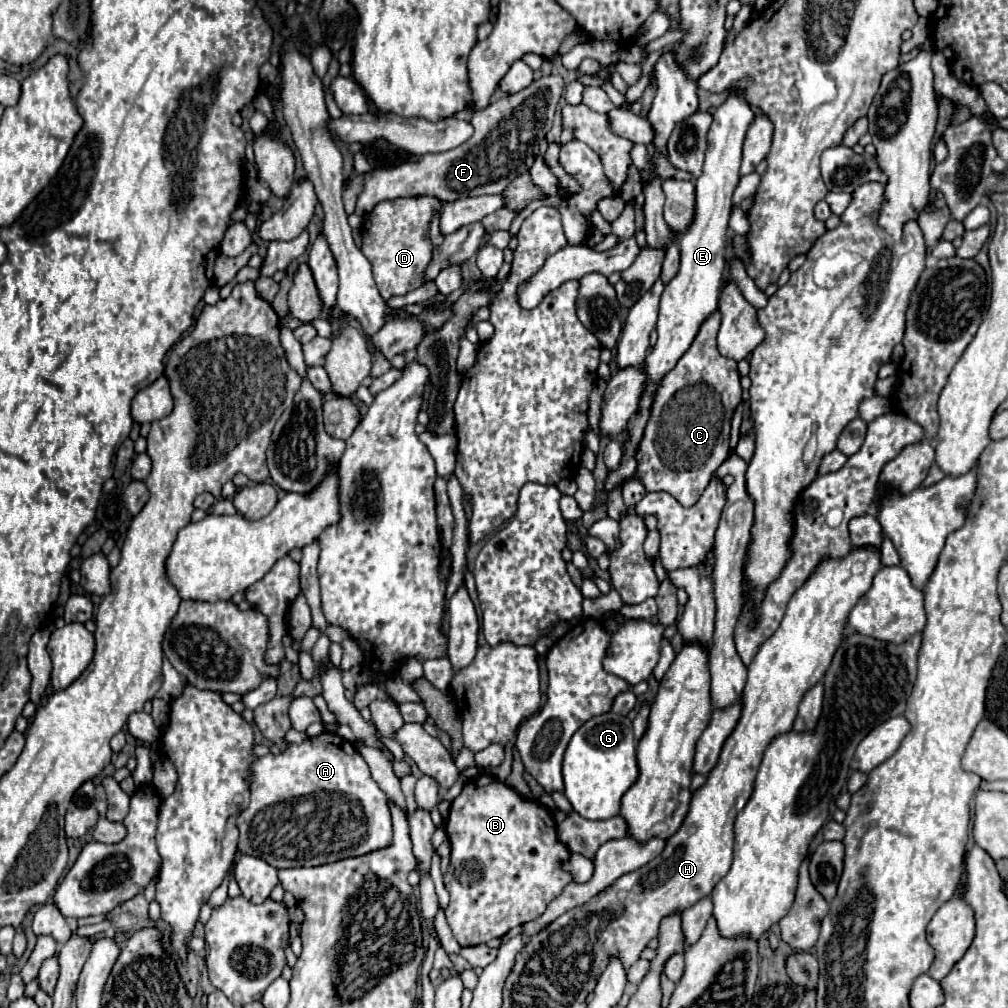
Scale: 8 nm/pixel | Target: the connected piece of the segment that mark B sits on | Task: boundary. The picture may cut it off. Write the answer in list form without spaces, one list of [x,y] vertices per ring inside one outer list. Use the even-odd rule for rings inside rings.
[[[481,772],[463,784],[461,794],[451,804],[445,832],[451,844],[451,862],[445,874],[445,888],[451,894],[451,902],[445,916],[461,946],[503,938],[511,928],[543,914],[547,904],[573,882],[573,874],[563,868],[563,862],[569,860],[571,852],[557,836],[553,810],[535,800],[523,798],[511,786],[499,782],[487,772]]]

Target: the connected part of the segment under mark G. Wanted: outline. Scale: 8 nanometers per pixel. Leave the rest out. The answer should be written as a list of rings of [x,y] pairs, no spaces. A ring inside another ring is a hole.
[[[615,712],[593,716],[573,734],[563,758],[563,792],[579,816],[589,820],[617,816],[621,796],[637,782],[637,778],[639,766],[635,758],[635,738],[627,716]]]

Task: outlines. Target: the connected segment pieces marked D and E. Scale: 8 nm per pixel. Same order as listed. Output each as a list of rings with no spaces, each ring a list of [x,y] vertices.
[[[413,196],[379,202],[363,222],[363,246],[361,252],[373,266],[373,278],[379,294],[387,300],[391,296],[403,296],[425,282],[425,270],[433,260],[433,244],[429,238],[429,224],[435,212],[441,212],[441,200],[435,196]]]
[[[733,90],[723,104],[719,104],[713,112],[713,122],[707,132],[707,150],[705,150],[705,166],[701,178],[695,180],[695,222],[689,226],[687,234],[679,238],[679,248],[681,248],[681,266],[677,276],[667,284],[663,296],[661,296],[661,306],[659,306],[659,322],[657,322],[657,334],[659,340],[653,346],[651,354],[645,358],[645,370],[649,376],[647,390],[641,398],[639,412],[635,420],[629,424],[629,442],[625,444],[627,454],[621,460],[619,470],[609,472],[605,480],[605,490],[609,492],[617,484],[623,484],[635,476],[637,462],[635,462],[635,448],[643,436],[643,426],[649,418],[649,408],[651,408],[651,396],[657,388],[657,382],[661,376],[675,366],[675,362],[687,352],[691,342],[695,340],[699,326],[717,310],[717,298],[719,290],[723,286],[725,278],[725,240],[729,234],[727,220],[731,214],[731,198],[733,190],[739,182],[739,164],[741,164],[741,148],[745,134],[755,120],[755,114],[745,100],[745,90]]]

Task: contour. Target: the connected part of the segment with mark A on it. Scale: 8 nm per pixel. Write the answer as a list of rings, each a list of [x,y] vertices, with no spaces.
[[[321,732],[315,738],[307,738],[301,744],[291,744],[285,752],[281,754],[267,754],[263,758],[257,758],[257,762],[251,766],[251,804],[239,814],[237,818],[237,828],[241,832],[239,836],[239,850],[243,854],[251,854],[257,858],[263,858],[265,862],[269,862],[275,868],[295,868],[295,866],[321,866],[327,862],[335,862],[339,858],[349,858],[355,854],[367,854],[367,850],[377,850],[379,846],[387,846],[387,842],[391,842],[391,814],[387,808],[387,796],[383,794],[383,790],[379,790],[379,784],[371,778],[369,766],[367,762],[361,758],[361,754],[355,750],[355,746],[347,740],[343,740],[339,734],[335,732]]]

